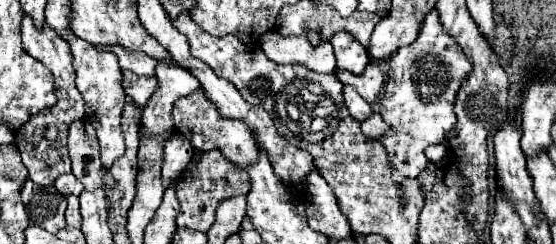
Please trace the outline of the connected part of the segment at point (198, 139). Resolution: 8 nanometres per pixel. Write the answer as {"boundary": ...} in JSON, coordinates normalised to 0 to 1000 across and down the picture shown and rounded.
{"boundary":[[[351,373],[340,398],[318,406],[311,430],[311,488],[318,537],[354,611],[354,619],[383,619],[394,611],[408,660],[423,668],[423,684],[444,701],[455,668],[466,660],[466,611],[451,561],[448,520],[437,496],[415,496],[401,488],[390,463],[390,439],[379,430],[379,414],[365,389],[365,373]]]}

